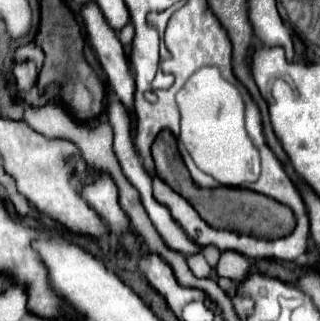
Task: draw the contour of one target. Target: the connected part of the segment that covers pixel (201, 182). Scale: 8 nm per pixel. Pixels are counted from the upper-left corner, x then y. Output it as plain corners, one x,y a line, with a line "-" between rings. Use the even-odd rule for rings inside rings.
195,167
195,171
191,171
191,177
193,177
195,185
199,185
199,187
219,187
219,183
215,183
215,179
213,179
213,177
205,175
205,173
203,173
203,171
199,171
197,167

